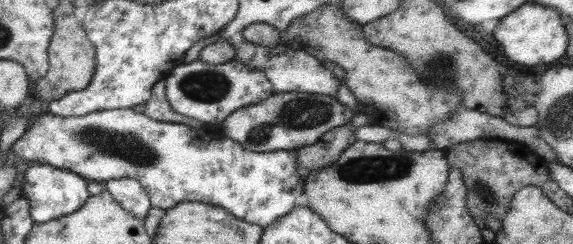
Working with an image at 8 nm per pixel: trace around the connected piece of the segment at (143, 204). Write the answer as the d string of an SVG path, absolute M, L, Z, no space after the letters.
M136 178L109 179L102 183L103 189L133 216L142 219L150 209L150 200L147 191L136 181Z

